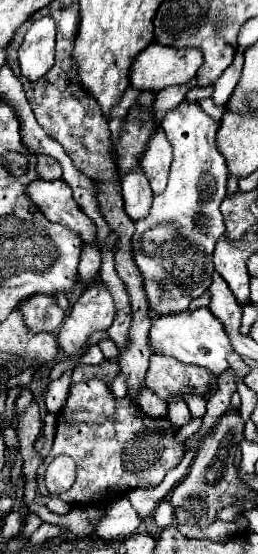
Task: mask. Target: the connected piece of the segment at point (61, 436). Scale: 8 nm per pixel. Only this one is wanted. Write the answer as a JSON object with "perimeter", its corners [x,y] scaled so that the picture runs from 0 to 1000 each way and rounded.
{"perimeter":[[[360,682],[275,693],[260,729],[221,747],[221,787],[198,819],[143,845],[151,892],[198,895],[167,874],[167,859],[190,834],[229,819],[275,823],[298,838],[298,866],[283,881],[229,892],[236,903],[283,913],[391,906],[384,899],[438,899],[508,881],[609,877],[709,827],[709,801],[686,801],[671,787],[678,776],[655,755],[578,755],[523,733],[500,733],[492,718],[446,722],[430,700],[399,686]]]}

